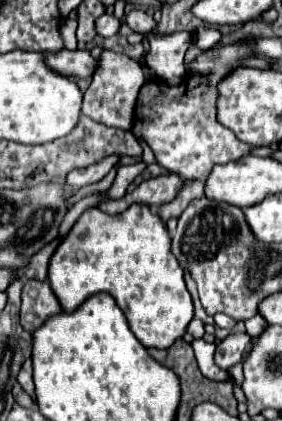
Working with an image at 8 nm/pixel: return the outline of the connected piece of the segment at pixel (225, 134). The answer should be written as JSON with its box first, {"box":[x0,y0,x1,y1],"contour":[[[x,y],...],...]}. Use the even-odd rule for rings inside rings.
{"box":[135,45,251,181],"contour":[[[237,45],[225,47],[217,53],[205,53],[197,57],[183,83],[171,87],[167,83],[159,83],[159,79],[151,79],[141,87],[135,111],[135,137],[143,137],[147,145],[153,149],[157,163],[177,173],[183,179],[199,179],[205,181],[209,171],[217,163],[229,163],[231,159],[239,159],[251,151],[249,145],[241,143],[233,131],[225,129],[215,117],[215,97],[217,97],[217,83],[237,67],[237,61],[249,57],[251,51],[241,49]]]}

